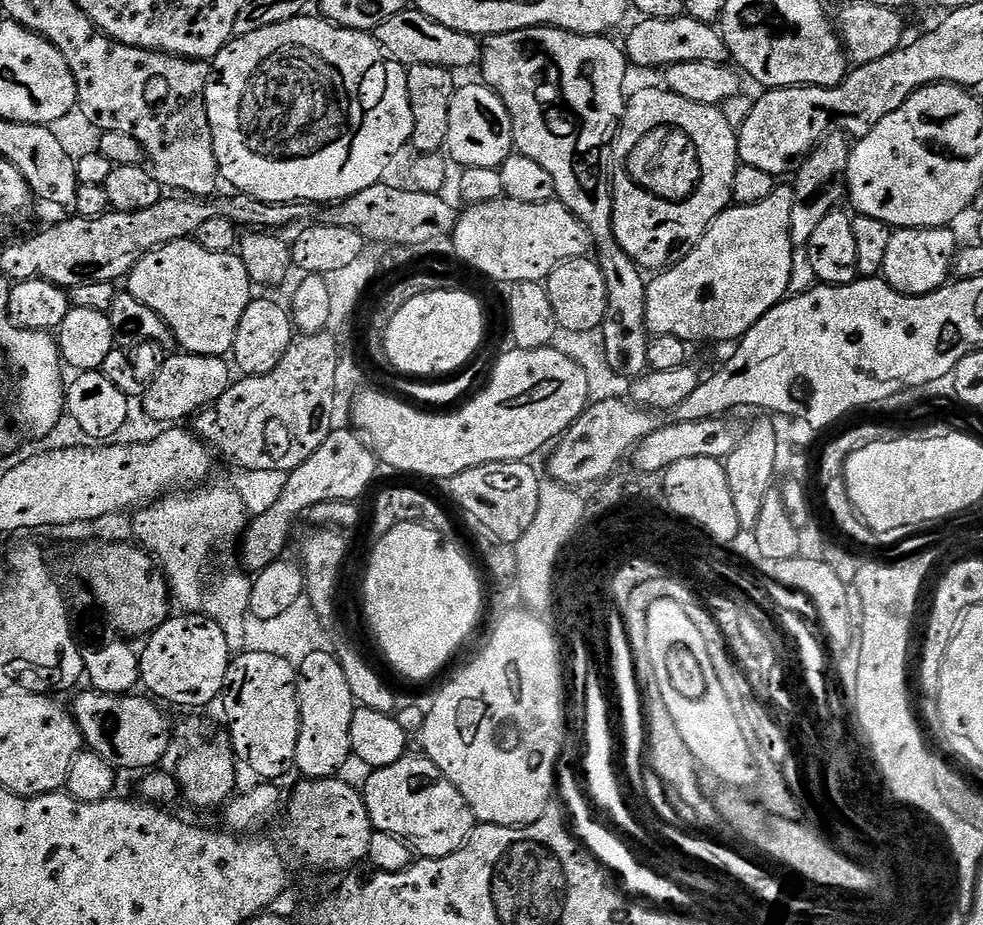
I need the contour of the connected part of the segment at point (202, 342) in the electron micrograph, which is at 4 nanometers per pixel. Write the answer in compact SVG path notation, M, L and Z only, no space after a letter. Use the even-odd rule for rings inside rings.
M195 239L170 241L166 245L146 254L134 266L134 270L126 277L126 291L142 306L150 306L162 322L172 331L177 345L185 352L202 354L203 356L227 357L234 346L234 334L238 334L238 322L242 322L242 314L246 314L246 306L254 299L254 283L248 277L248 271L239 255L227 252L213 254L211 250L202 250Z

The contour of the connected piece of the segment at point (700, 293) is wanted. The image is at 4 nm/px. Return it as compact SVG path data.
M777 186L770 198L757 204L736 204L724 212L706 230L706 234L683 260L665 268L647 281L646 322L652 336L682 338L689 345L707 340L739 341L775 305L789 295L792 253L790 214L794 210L792 188Z

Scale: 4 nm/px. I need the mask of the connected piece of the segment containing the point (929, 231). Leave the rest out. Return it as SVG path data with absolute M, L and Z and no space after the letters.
M951 227L901 228L893 231L890 247L886 249L883 279L894 290L907 296L921 296L949 283L956 262L958 243Z

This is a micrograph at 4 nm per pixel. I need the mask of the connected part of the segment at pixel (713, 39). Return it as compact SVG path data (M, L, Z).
M682 15L669 20L645 20L632 28L626 43L626 55L633 65L640 68L652 68L655 64L667 66L681 64L691 60L705 60L723 64L729 59L728 47L720 37L719 31L706 22L698 22L690 15Z

